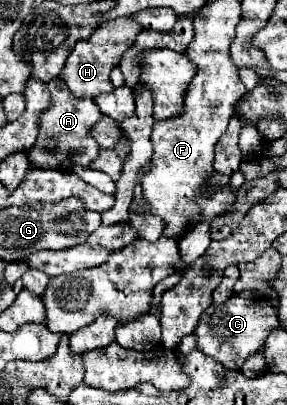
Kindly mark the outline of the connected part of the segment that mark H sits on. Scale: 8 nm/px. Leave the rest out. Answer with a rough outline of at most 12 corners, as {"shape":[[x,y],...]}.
{"shape":[[113,19],[73,47],[59,79],[75,97],[113,91],[109,73],[143,31]]}

